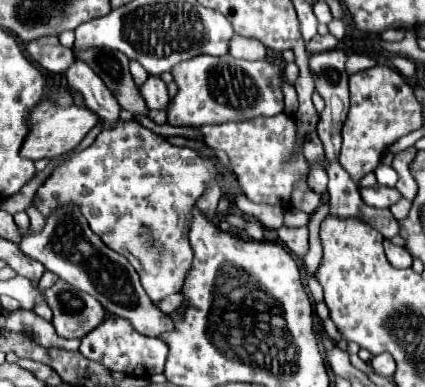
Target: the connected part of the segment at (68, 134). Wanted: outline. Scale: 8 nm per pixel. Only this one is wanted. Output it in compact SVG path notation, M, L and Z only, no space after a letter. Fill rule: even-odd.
M42 99L42 103L28 113L26 125L28 125L28 135L26 135L26 141L22 143L20 155L32 161L38 161L38 159L52 159L72 151L84 139L84 135L96 125L96 115L88 111L88 107L78 107L78 105L58 107L52 101Z

